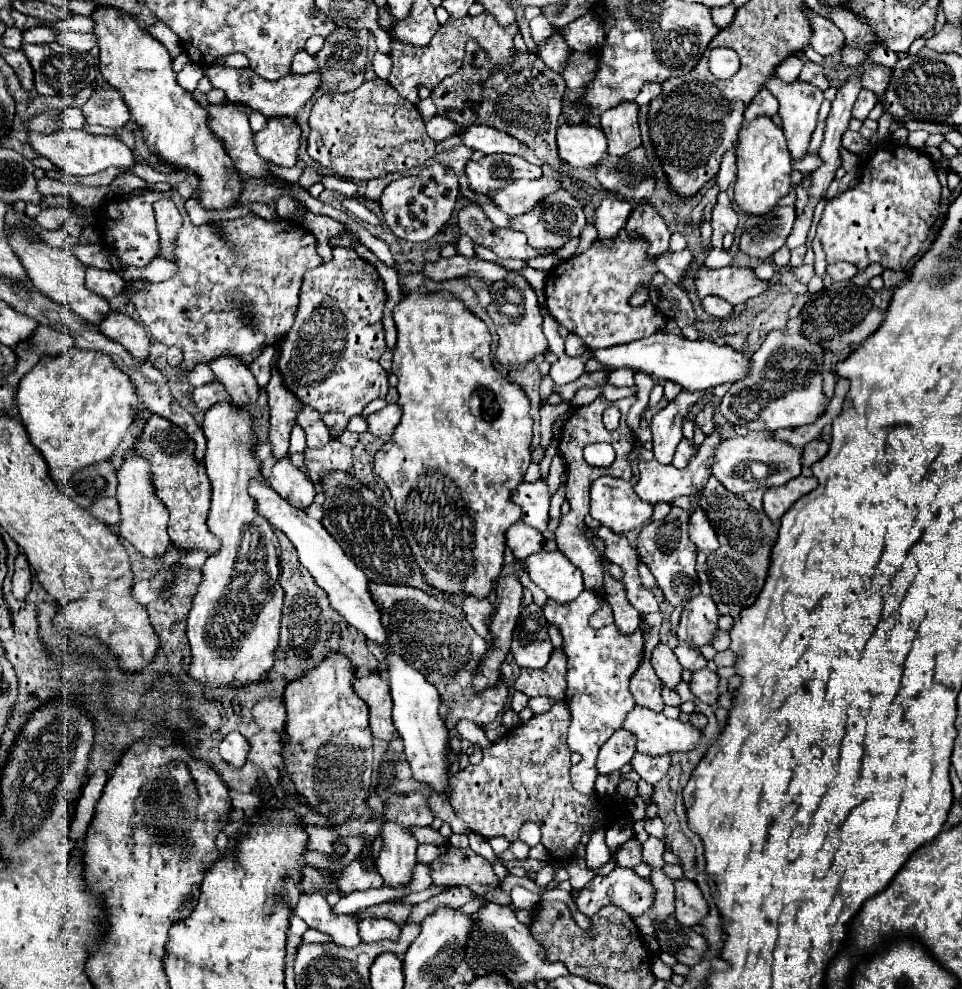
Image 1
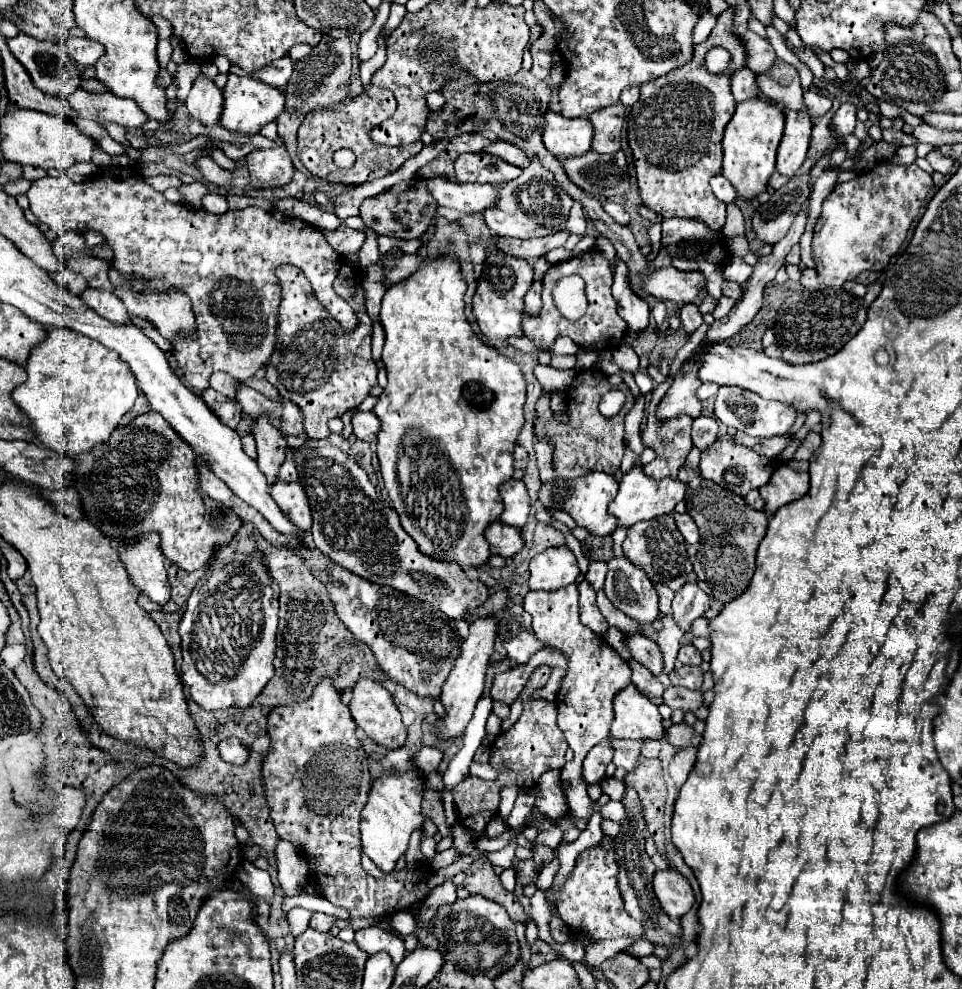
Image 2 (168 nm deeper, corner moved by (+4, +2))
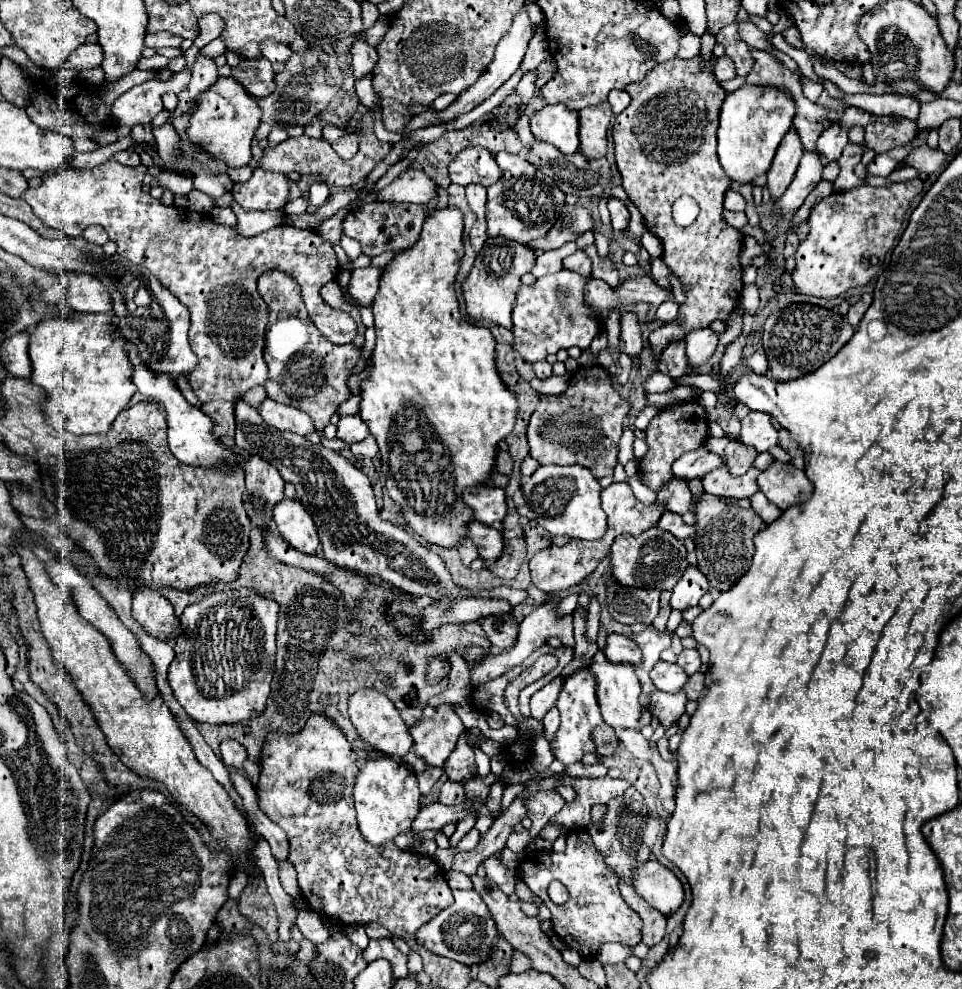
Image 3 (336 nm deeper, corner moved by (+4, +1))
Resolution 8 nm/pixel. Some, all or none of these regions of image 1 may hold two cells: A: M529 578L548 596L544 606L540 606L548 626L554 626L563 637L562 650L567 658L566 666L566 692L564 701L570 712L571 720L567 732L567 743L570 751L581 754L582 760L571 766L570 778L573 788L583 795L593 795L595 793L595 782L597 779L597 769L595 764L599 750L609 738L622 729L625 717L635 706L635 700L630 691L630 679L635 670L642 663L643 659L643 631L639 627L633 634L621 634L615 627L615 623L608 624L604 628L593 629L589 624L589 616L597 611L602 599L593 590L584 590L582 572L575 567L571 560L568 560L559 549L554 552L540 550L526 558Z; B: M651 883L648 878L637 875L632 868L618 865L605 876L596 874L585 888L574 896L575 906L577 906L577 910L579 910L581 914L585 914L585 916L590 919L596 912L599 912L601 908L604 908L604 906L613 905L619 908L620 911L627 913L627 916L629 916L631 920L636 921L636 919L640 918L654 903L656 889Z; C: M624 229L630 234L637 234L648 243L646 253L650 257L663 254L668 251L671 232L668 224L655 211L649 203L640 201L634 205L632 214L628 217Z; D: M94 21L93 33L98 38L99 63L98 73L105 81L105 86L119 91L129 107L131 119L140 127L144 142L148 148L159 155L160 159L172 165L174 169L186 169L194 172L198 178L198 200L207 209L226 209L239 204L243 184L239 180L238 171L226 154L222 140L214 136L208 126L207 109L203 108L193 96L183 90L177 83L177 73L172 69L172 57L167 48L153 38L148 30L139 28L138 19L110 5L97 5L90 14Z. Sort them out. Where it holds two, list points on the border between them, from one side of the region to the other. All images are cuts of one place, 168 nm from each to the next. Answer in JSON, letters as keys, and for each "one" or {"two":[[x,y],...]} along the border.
{"A":{"two":[[583,591],[564,603],[549,599]]},"B":"one","C":"one","D":"one"}

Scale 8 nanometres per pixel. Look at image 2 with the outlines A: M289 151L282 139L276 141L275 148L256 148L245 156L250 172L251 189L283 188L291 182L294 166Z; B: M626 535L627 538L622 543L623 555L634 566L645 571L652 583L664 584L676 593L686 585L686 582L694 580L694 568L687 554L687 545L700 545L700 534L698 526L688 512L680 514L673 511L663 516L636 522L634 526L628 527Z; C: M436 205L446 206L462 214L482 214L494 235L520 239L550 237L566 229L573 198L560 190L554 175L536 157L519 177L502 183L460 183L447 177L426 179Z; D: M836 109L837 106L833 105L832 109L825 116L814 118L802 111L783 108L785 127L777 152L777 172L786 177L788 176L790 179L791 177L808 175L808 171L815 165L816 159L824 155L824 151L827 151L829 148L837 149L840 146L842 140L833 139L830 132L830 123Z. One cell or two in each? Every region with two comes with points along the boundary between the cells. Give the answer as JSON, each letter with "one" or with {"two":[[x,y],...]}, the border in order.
{"A":"one","B":{"two":[[672,513],[674,524],[687,544]]},"C":{"two":[[500,185],[498,200],[494,205],[487,207],[482,213]]},"D":{"two":[[811,117],[811,133],[807,150],[804,160],[794,171],[794,176]]}}

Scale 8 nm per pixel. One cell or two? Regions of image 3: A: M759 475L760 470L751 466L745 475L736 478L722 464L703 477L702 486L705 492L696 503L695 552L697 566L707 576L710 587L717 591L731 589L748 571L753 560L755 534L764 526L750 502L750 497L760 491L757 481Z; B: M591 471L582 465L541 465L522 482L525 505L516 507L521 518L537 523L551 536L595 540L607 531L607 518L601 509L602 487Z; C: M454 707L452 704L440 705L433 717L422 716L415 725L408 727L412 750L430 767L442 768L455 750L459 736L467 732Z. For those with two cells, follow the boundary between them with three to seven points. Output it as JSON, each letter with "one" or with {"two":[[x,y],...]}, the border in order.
{"A":{"two":[[705,492],[720,497],[749,498]]},"B":"one","C":"one"}

